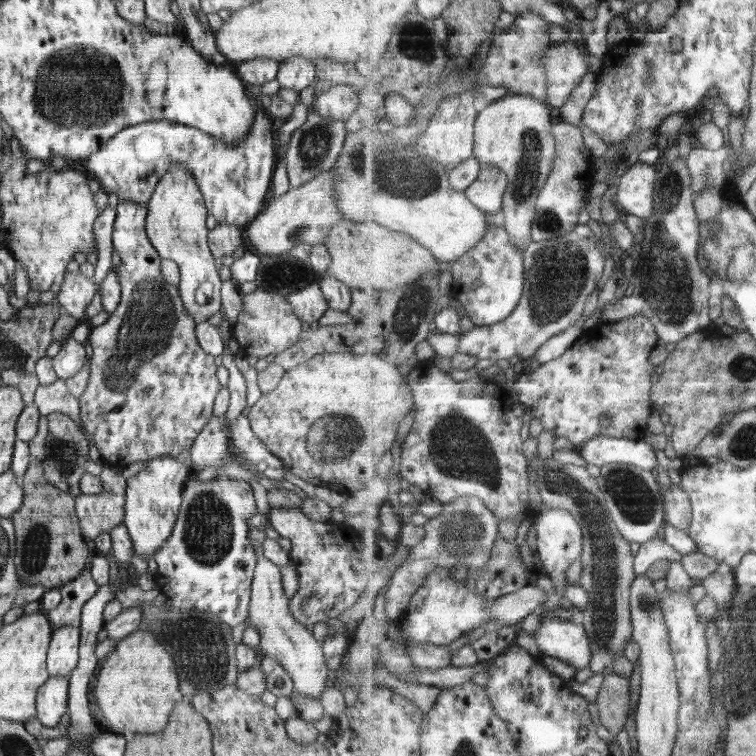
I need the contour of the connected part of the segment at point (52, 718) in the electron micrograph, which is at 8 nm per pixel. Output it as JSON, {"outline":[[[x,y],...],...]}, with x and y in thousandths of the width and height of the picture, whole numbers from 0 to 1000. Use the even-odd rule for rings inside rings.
{"outline":[[[65,894],[50,911],[48,947],[61,962],[73,962],[82,946],[90,943],[91,898],[89,894]]]}

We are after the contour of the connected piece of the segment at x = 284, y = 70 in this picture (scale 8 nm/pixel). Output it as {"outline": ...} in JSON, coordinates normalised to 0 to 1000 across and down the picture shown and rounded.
{"outline":[[[399,74],[378,77],[369,85],[366,106],[373,118],[389,118],[397,123],[413,111],[419,97],[413,79]]]}

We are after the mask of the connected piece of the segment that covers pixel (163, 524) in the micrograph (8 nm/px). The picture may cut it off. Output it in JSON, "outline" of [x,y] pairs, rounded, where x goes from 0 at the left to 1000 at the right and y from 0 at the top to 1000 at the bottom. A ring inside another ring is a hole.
{"outline":[[[209,603],[196,608],[192,619],[167,635],[163,693],[177,722],[176,735],[197,742],[226,709],[235,687],[243,642],[254,624],[231,604]]]}

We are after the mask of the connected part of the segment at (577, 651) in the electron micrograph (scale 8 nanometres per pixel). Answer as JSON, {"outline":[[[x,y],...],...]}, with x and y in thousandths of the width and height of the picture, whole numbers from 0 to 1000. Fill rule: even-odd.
{"outline":[[[729,808],[706,843],[722,865],[751,873],[765,884],[778,884],[786,873],[786,856],[774,824],[759,825]]]}

